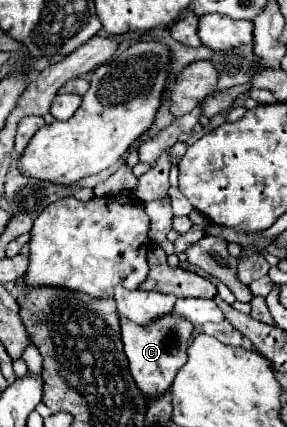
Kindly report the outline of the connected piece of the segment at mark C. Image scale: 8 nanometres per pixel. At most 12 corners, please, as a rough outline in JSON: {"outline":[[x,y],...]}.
{"outline":[[168,313],[152,327],[120,319],[124,353],[148,399],[184,365],[192,323]]}

